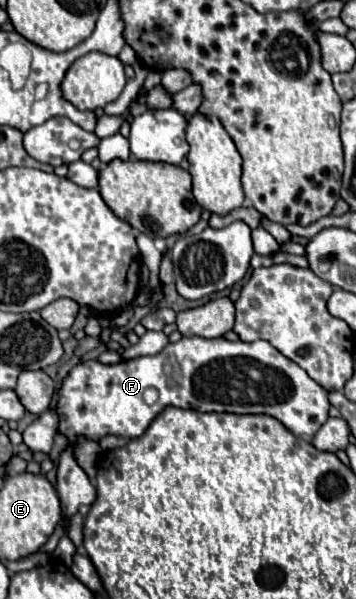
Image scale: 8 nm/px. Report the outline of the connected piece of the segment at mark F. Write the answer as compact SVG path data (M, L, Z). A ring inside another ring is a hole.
M182 337L178 343L168 343L158 355L136 357L136 359L120 361L116 365L104 365L94 359L80 361L62 379L58 401L56 401L56 413L58 413L56 431L68 439L68 447L60 453L60 461L58 461L56 491L60 495L60 501L68 517L72 517L80 505L92 505L96 499L96 487L88 479L86 471L74 459L78 437L90 441L100 441L104 435L120 435L124 439L136 439L168 405L182 409L196 409L196 411L270 415L298 437L314 437L316 431L328 421L328 409L330 409L328 391L320 387L300 365L296 365L294 361L284 357L278 349L274 349L268 341L246 343L246 341L228 341L228 339Z

